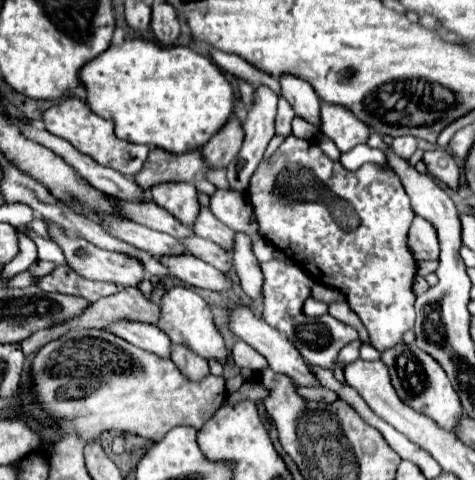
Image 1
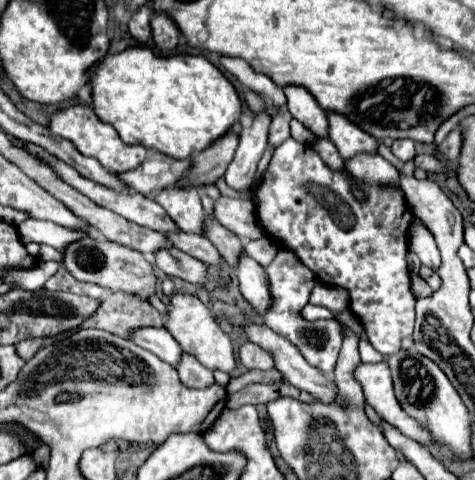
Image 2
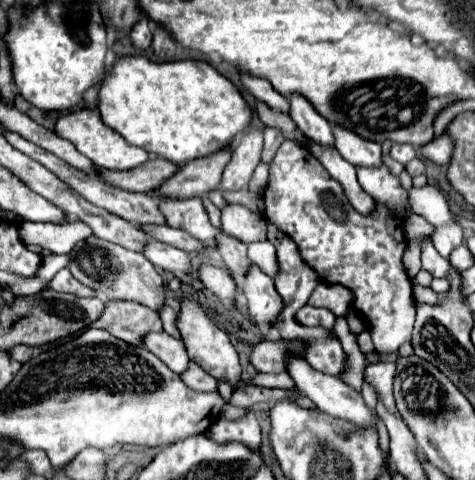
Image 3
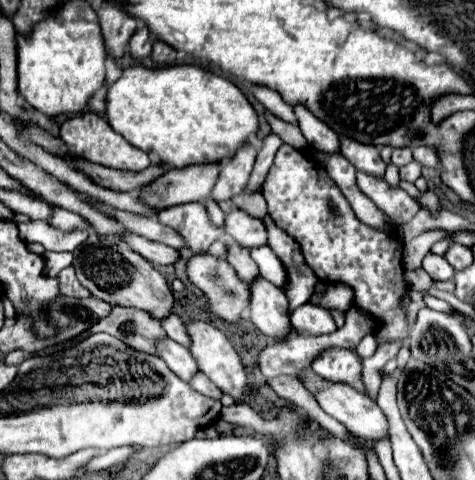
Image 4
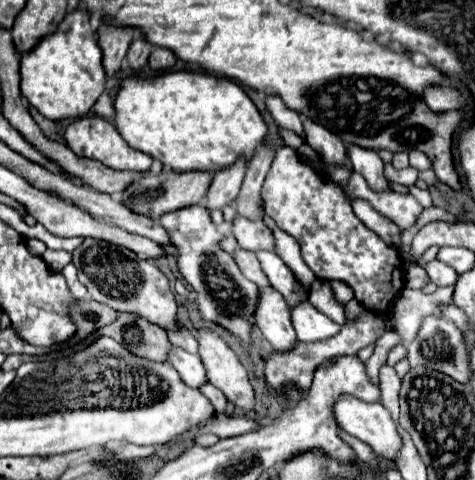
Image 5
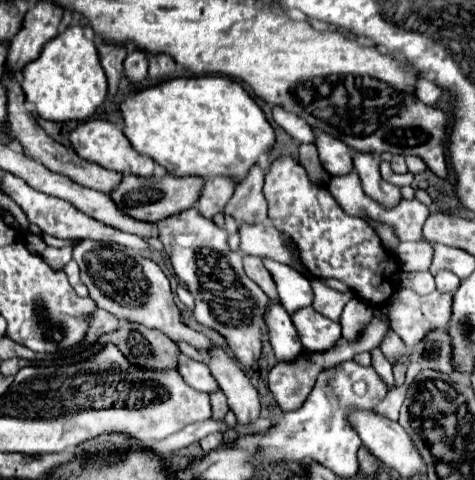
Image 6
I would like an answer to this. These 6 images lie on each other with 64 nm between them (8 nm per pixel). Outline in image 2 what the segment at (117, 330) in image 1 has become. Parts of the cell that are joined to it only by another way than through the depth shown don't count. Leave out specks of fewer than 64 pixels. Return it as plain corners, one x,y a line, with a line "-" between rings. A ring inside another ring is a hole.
136,328
130,332
130,340
172,366
176,366
182,356
180,344
176,344
166,328

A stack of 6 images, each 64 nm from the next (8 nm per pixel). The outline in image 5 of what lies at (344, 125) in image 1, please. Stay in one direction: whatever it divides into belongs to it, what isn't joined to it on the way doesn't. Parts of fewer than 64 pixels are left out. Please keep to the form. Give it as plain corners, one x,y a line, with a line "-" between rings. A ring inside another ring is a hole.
348,146
348,160
356,172
366,176
368,184
374,190
388,190
388,182
384,178
384,162
380,160
376,150

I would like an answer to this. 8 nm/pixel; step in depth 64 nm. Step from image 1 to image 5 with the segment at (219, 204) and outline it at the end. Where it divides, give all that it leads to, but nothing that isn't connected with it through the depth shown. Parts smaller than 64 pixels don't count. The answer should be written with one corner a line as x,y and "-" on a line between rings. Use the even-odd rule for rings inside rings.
236,216
232,220
232,236
236,238
238,246
250,252
270,250
272,248
272,232
262,220
248,220
244,216

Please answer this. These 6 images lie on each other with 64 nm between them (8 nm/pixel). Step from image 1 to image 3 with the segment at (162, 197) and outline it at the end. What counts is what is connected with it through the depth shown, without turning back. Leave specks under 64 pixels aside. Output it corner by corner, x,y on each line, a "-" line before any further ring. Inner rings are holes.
198,196
194,198
160,198
160,210
164,212
168,226
180,228
192,236
198,236
198,240
214,240
218,236
218,228
214,228
208,220
208,214
202,206
202,200

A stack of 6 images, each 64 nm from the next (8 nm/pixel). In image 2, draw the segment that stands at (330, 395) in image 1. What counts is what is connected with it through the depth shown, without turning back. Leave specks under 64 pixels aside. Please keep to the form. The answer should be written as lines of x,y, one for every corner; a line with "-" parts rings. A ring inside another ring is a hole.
248,384
236,394
228,394
226,406
228,408
240,408
244,404
268,404
270,400
276,400
278,396
292,396
304,403
317,402
318,400
304,390
292,386
292,384

